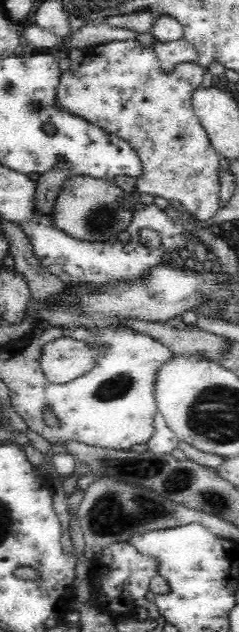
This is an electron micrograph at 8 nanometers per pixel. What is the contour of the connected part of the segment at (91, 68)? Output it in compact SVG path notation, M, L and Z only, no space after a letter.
M137 39L126 40L126 41L111 41L102 45L94 46L87 49L85 57L82 59L80 68L78 71L64 71L61 75L61 81L58 87L58 106L74 113L78 117L82 117L85 121L88 121L91 125L98 127L106 131L107 133L113 134L114 136L120 137L123 141L128 142L132 149L136 150L140 161L142 162L141 176L136 179L136 191L141 193L150 194L151 196L161 197L165 200L176 200L179 201L186 211L201 222L209 220L214 217L214 214L219 211L219 189L218 185L218 169L220 168L221 156L215 150L215 147L208 138L208 133L202 128L200 121L196 118L194 110L191 105L191 97L194 91L203 82L203 75L205 71L200 65L194 63L180 63L174 67L174 70L170 74L166 74L162 69L162 65L157 59L156 53L151 47L142 45Z

